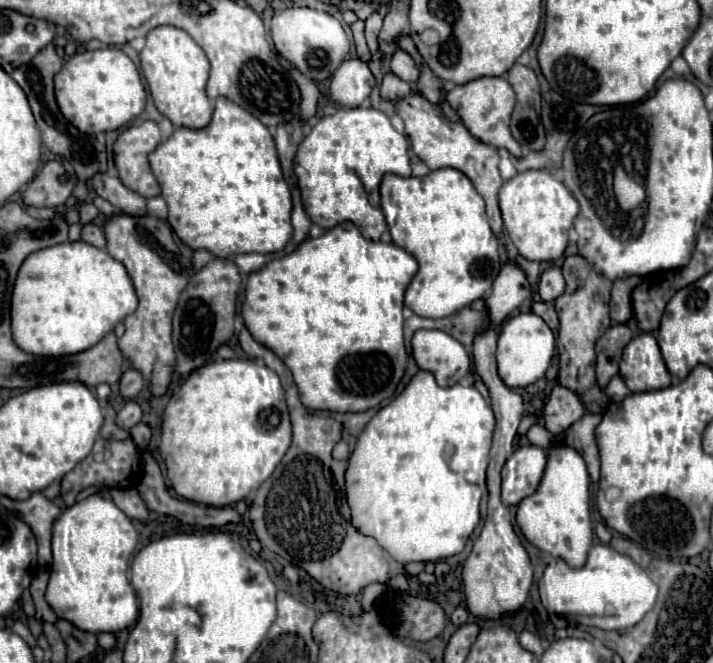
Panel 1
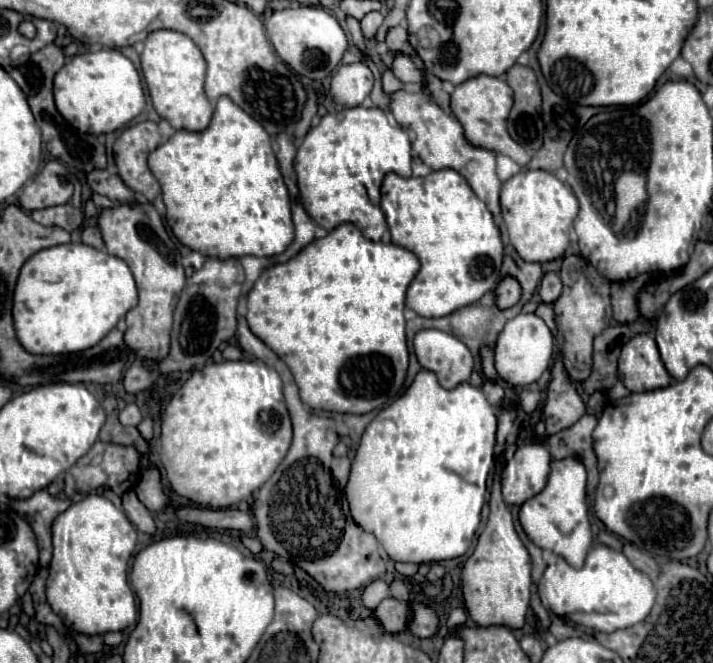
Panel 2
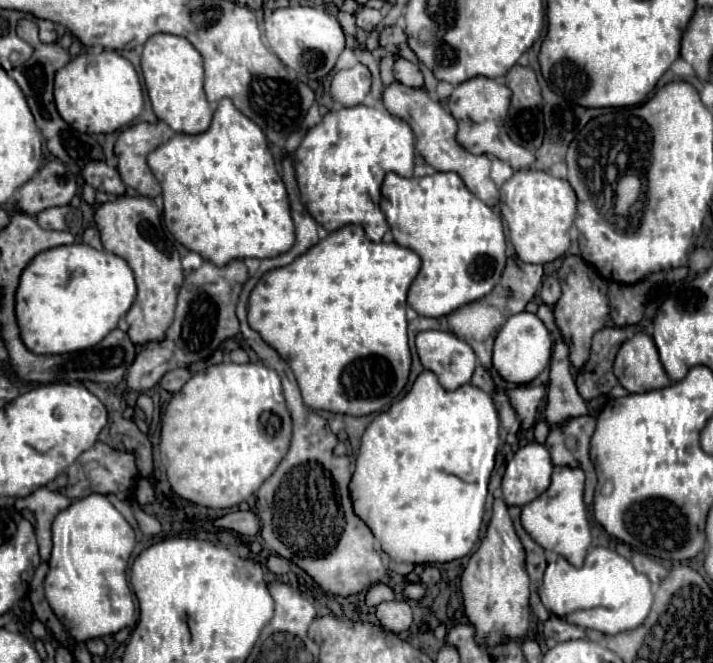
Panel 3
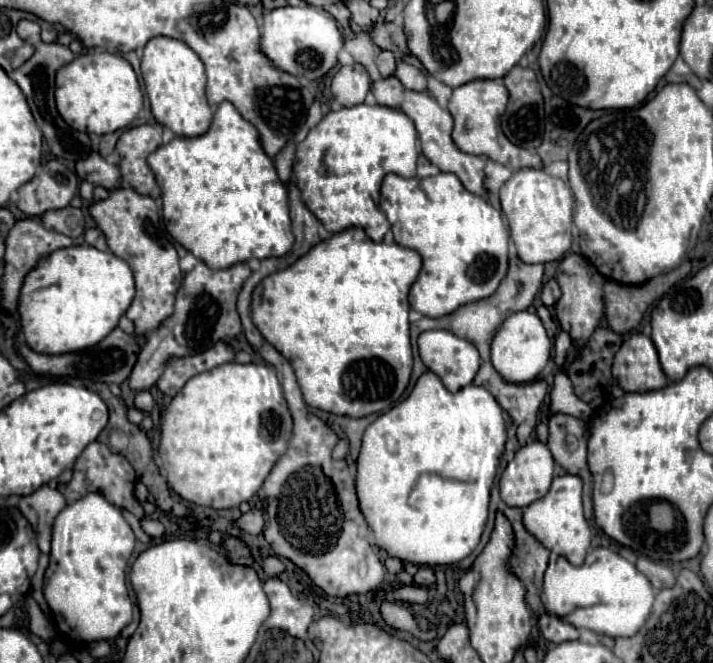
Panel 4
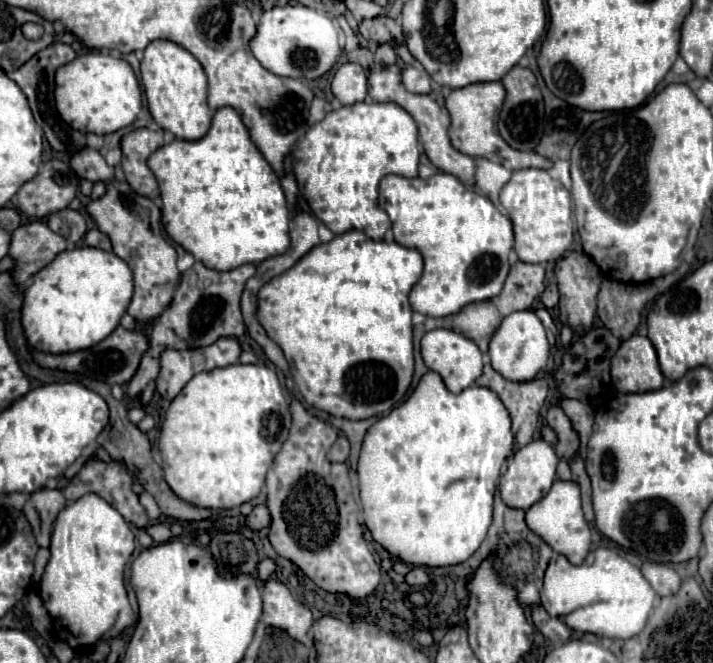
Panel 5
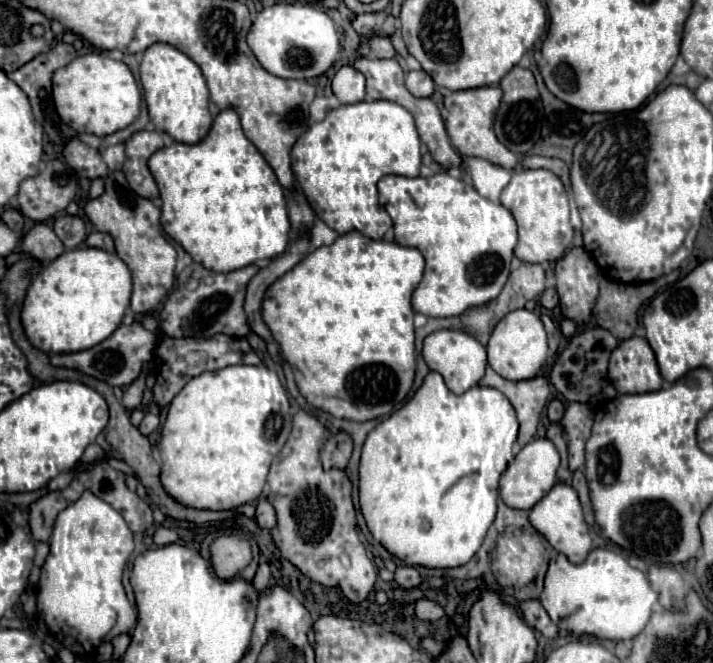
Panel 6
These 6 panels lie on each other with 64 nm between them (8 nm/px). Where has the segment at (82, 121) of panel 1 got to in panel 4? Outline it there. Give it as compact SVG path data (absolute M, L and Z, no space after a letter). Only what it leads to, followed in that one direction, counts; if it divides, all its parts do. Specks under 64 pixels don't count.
M80 54L70 64L58 70L56 74L56 106L60 116L68 126L72 126L78 132L92 132L92 134L108 134L116 132L120 128L126 128L136 114L142 108L142 90L138 84L138 78L130 66L128 60L116 54Z

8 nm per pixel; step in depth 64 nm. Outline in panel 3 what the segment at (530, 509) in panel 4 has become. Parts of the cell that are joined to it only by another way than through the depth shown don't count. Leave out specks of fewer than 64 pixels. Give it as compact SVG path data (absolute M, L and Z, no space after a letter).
M556 468L550 488L522 508L524 530L544 548L564 556L572 566L580 566L590 546L590 526L584 506L584 472L580 468Z

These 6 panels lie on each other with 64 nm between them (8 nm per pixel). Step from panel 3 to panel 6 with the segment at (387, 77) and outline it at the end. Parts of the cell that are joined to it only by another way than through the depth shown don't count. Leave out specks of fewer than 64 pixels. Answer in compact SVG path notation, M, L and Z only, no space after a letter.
M370 36L366 38L366 42L370 46L372 58L392 58L396 54L388 36Z

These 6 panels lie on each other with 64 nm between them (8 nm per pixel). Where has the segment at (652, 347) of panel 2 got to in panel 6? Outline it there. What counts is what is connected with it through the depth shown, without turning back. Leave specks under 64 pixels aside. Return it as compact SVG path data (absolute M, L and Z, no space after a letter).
M632 336L618 344L610 356L608 376L620 394L640 394L662 388L654 352L640 336Z

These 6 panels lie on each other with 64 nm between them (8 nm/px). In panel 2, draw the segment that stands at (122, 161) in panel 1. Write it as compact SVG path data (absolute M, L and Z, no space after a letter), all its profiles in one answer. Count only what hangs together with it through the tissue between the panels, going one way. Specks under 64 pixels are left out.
M140 122L126 128L114 144L120 178L130 190L138 192L146 200L154 200L160 194L160 184L146 164L148 154L160 144L156 130L158 126L154 122Z

